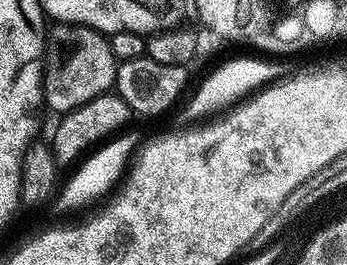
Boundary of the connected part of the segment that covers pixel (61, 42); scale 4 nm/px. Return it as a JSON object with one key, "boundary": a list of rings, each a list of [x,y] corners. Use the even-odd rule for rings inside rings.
{"boundary":[[[84,24],[51,25],[42,44],[42,100],[55,114],[72,112],[94,98],[111,93],[118,61],[110,50],[108,36]]]}

